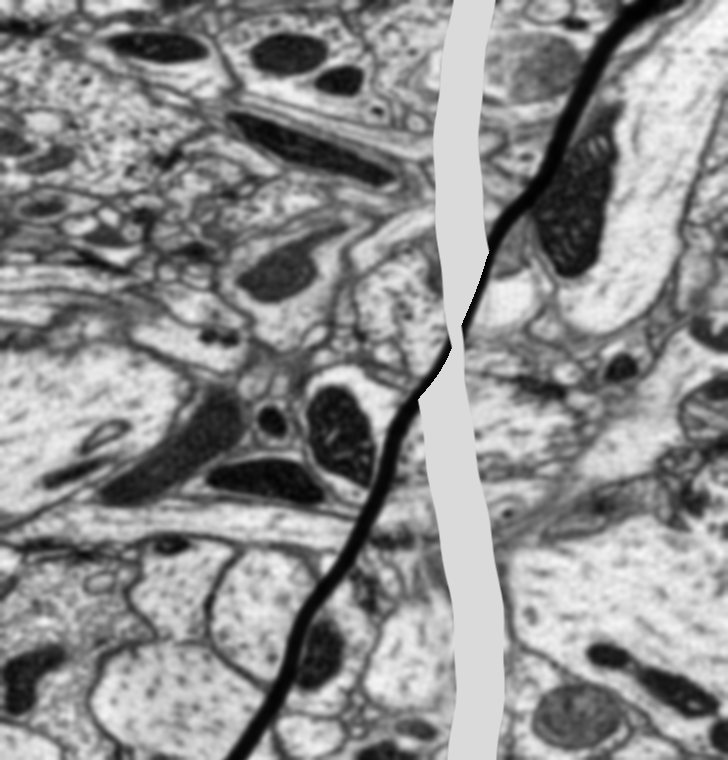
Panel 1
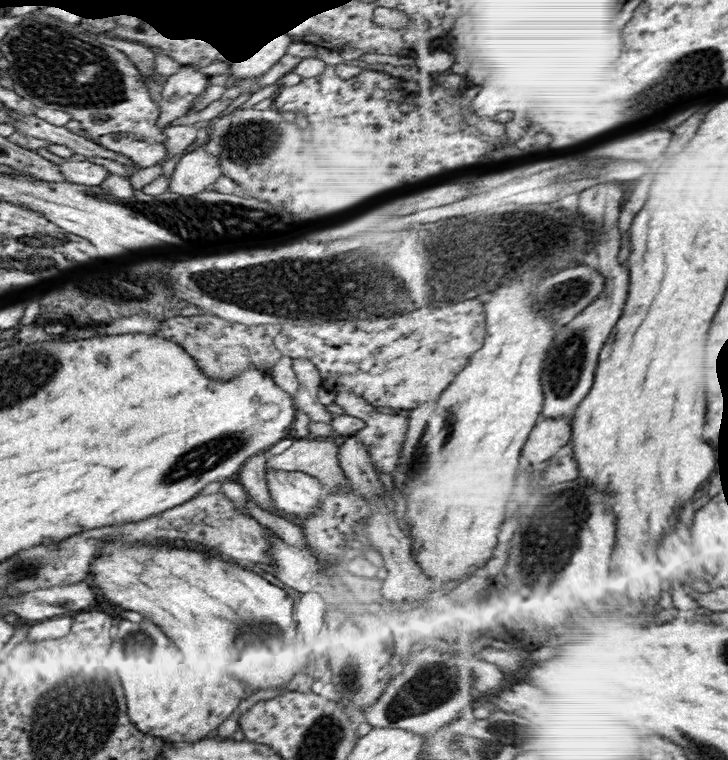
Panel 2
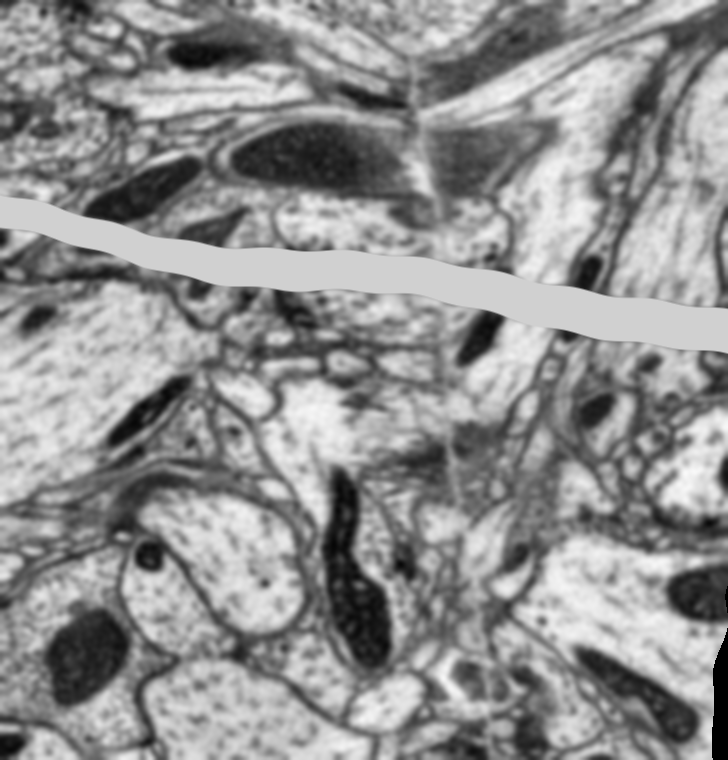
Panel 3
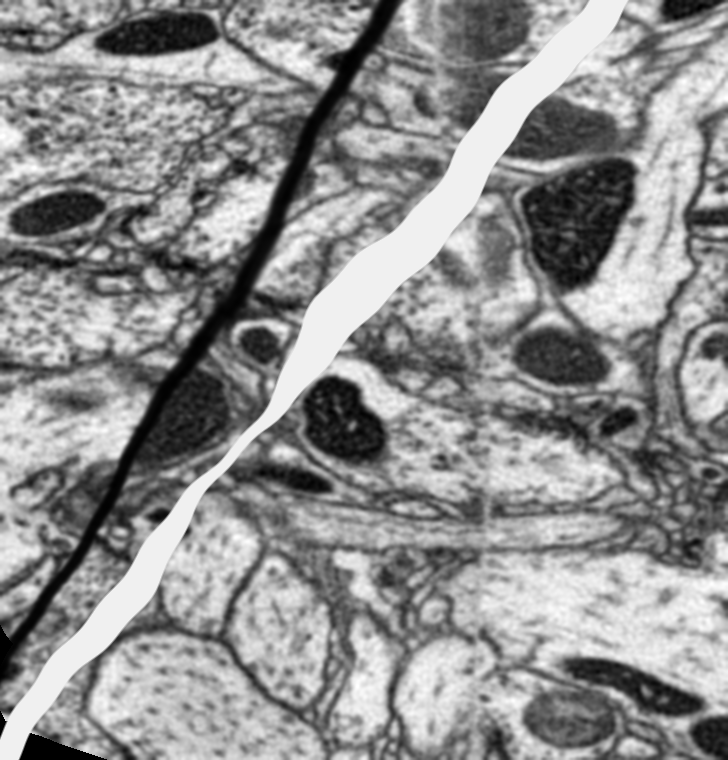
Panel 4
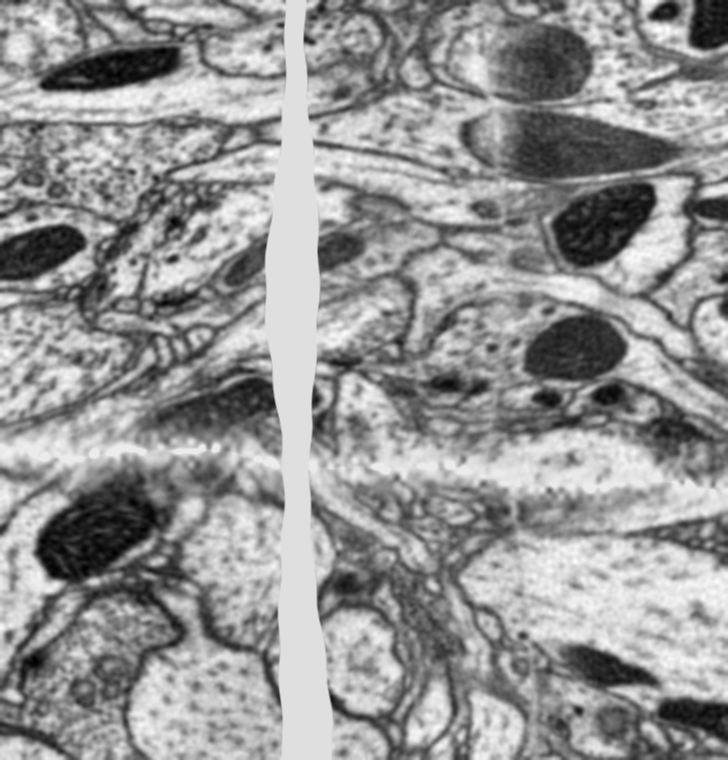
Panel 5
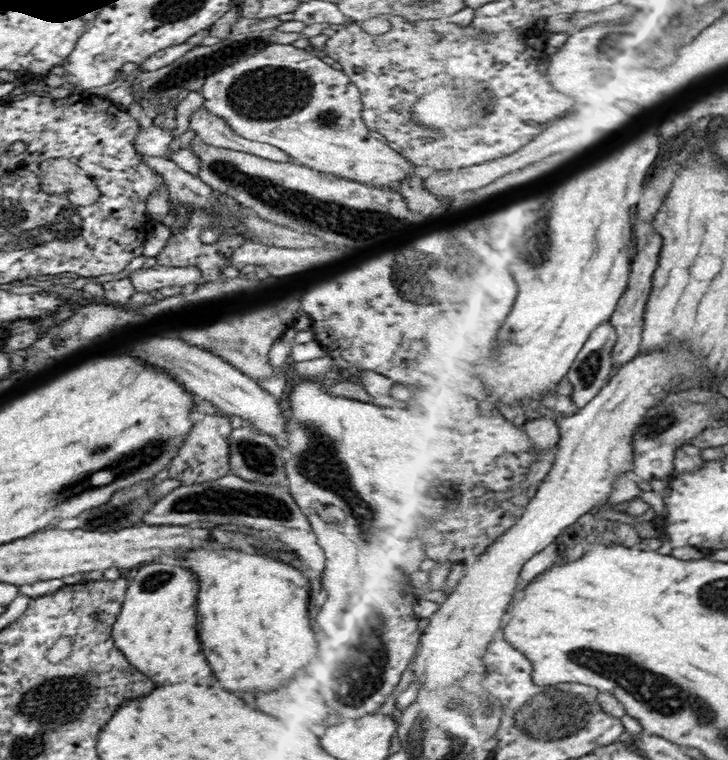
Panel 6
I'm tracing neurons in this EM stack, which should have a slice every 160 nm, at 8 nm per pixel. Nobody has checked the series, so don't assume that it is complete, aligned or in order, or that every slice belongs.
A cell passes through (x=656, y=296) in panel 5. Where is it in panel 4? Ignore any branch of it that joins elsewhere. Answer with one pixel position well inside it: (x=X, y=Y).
(x=705, y=299)

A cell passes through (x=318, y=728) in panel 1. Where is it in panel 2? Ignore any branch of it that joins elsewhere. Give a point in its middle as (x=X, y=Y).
(x=381, y=752)

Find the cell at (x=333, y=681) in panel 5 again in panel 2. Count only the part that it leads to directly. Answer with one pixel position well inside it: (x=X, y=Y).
(x=238, y=637)

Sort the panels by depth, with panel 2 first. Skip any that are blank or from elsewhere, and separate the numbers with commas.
2, 3, 6, 1, 4, 5

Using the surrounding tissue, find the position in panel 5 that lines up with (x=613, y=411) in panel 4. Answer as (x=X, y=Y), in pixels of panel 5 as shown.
(x=620, y=397)

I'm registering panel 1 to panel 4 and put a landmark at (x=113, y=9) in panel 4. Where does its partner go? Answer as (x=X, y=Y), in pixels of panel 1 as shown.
(x=80, y=12)

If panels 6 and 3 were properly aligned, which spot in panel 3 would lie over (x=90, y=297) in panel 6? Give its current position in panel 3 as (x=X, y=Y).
(x=73, y=187)

